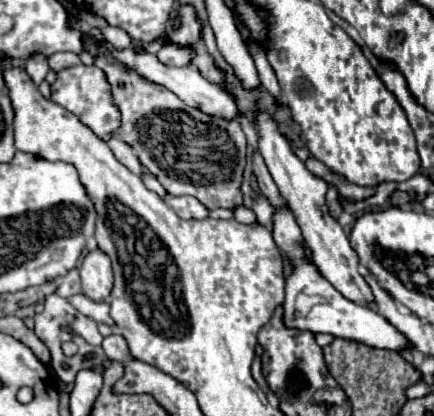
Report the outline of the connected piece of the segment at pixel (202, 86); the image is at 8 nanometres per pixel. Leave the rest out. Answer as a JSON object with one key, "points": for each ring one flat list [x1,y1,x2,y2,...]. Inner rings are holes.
{"points":[[107,43,107,47,109,47,109,51,113,53,115,59,119,59,119,61,125,63,127,67,135,69,141,77,145,77,145,79,149,79,149,81,153,81,153,83,159,83,159,85,163,85,163,87,167,87,167,89,173,91,181,101,185,101,189,107,195,107,195,109,199,109,199,111,203,111,203,113,207,113,207,115,211,115,211,117,219,117,219,119,229,119,229,121,231,121,231,119,237,119,237,117,239,117,239,109,237,109,235,99,233,99,225,89,221,89,221,87,209,83,195,67,191,67,191,65,179,67,179,69,177,69,177,67,165,67,165,65,159,63,159,59,157,59,155,55,151,55,151,53,135,53,133,49,115,51,109,43]]}

